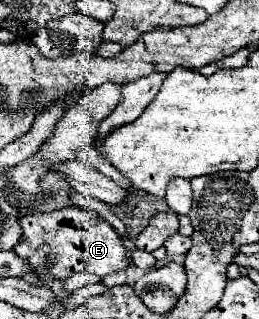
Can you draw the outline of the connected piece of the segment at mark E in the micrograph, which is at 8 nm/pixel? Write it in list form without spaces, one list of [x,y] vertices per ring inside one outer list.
[[[68,206],[46,214],[28,214],[20,220],[24,230],[16,254],[36,264],[36,274],[46,280],[64,280],[76,272],[88,270],[96,276],[106,276],[116,270],[128,268],[128,250],[122,244],[118,232],[96,212],[88,212],[82,206]]]

